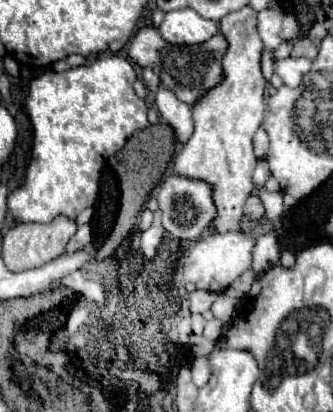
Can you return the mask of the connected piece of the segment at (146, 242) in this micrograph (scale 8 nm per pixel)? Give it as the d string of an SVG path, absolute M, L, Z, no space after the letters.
M157 210L151 229L143 231L143 235L141 235L141 249L143 249L145 257L155 257L157 255L157 249L159 249L159 243L161 243L161 237L164 233L164 229L161 227L161 217L161 211Z

